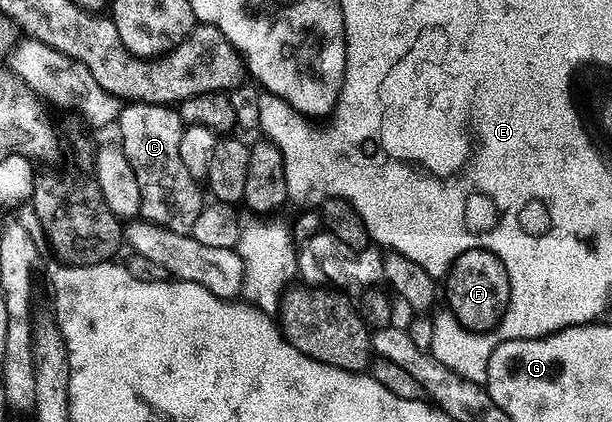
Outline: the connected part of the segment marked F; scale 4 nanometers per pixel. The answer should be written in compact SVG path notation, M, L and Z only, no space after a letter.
M468 249L449 267L446 274L448 281L447 308L465 325L469 331L483 332L495 329L496 324L508 306L510 283L508 272L500 257L488 249Z

